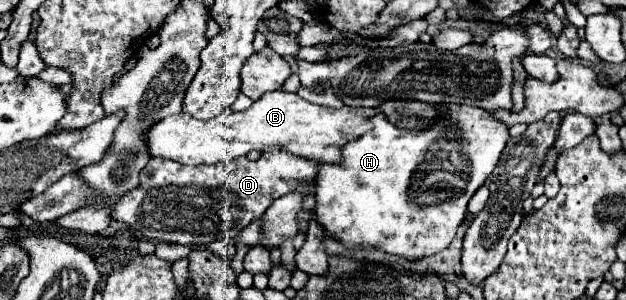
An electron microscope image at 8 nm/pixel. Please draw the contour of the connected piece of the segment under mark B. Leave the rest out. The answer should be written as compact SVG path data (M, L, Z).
M283 90L267 92L259 100L251 104L251 108L243 112L219 114L213 120L197 120L191 114L179 112L175 116L163 118L157 122L149 134L149 154L161 156L169 160L177 160L183 164L213 164L225 162L239 156L245 156L251 150L265 148L285 148L297 156L317 160L317 162L341 162L341 148L349 140L363 136L371 130L369 118L375 114L385 114L389 122L407 130L423 130L435 122L435 114L439 112L437 104L419 102L419 100L387 100L381 102L379 108L351 108L343 106L341 110L311 104L297 94L287 94Z

